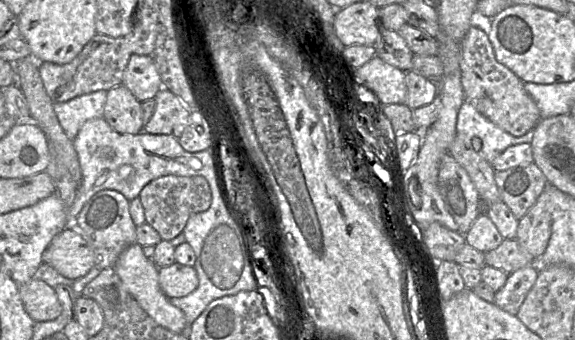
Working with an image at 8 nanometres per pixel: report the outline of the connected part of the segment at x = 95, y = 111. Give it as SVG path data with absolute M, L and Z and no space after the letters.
M99 90L67 102L53 103L59 123L69 139L76 138L86 121L103 118L107 93L106 90Z

